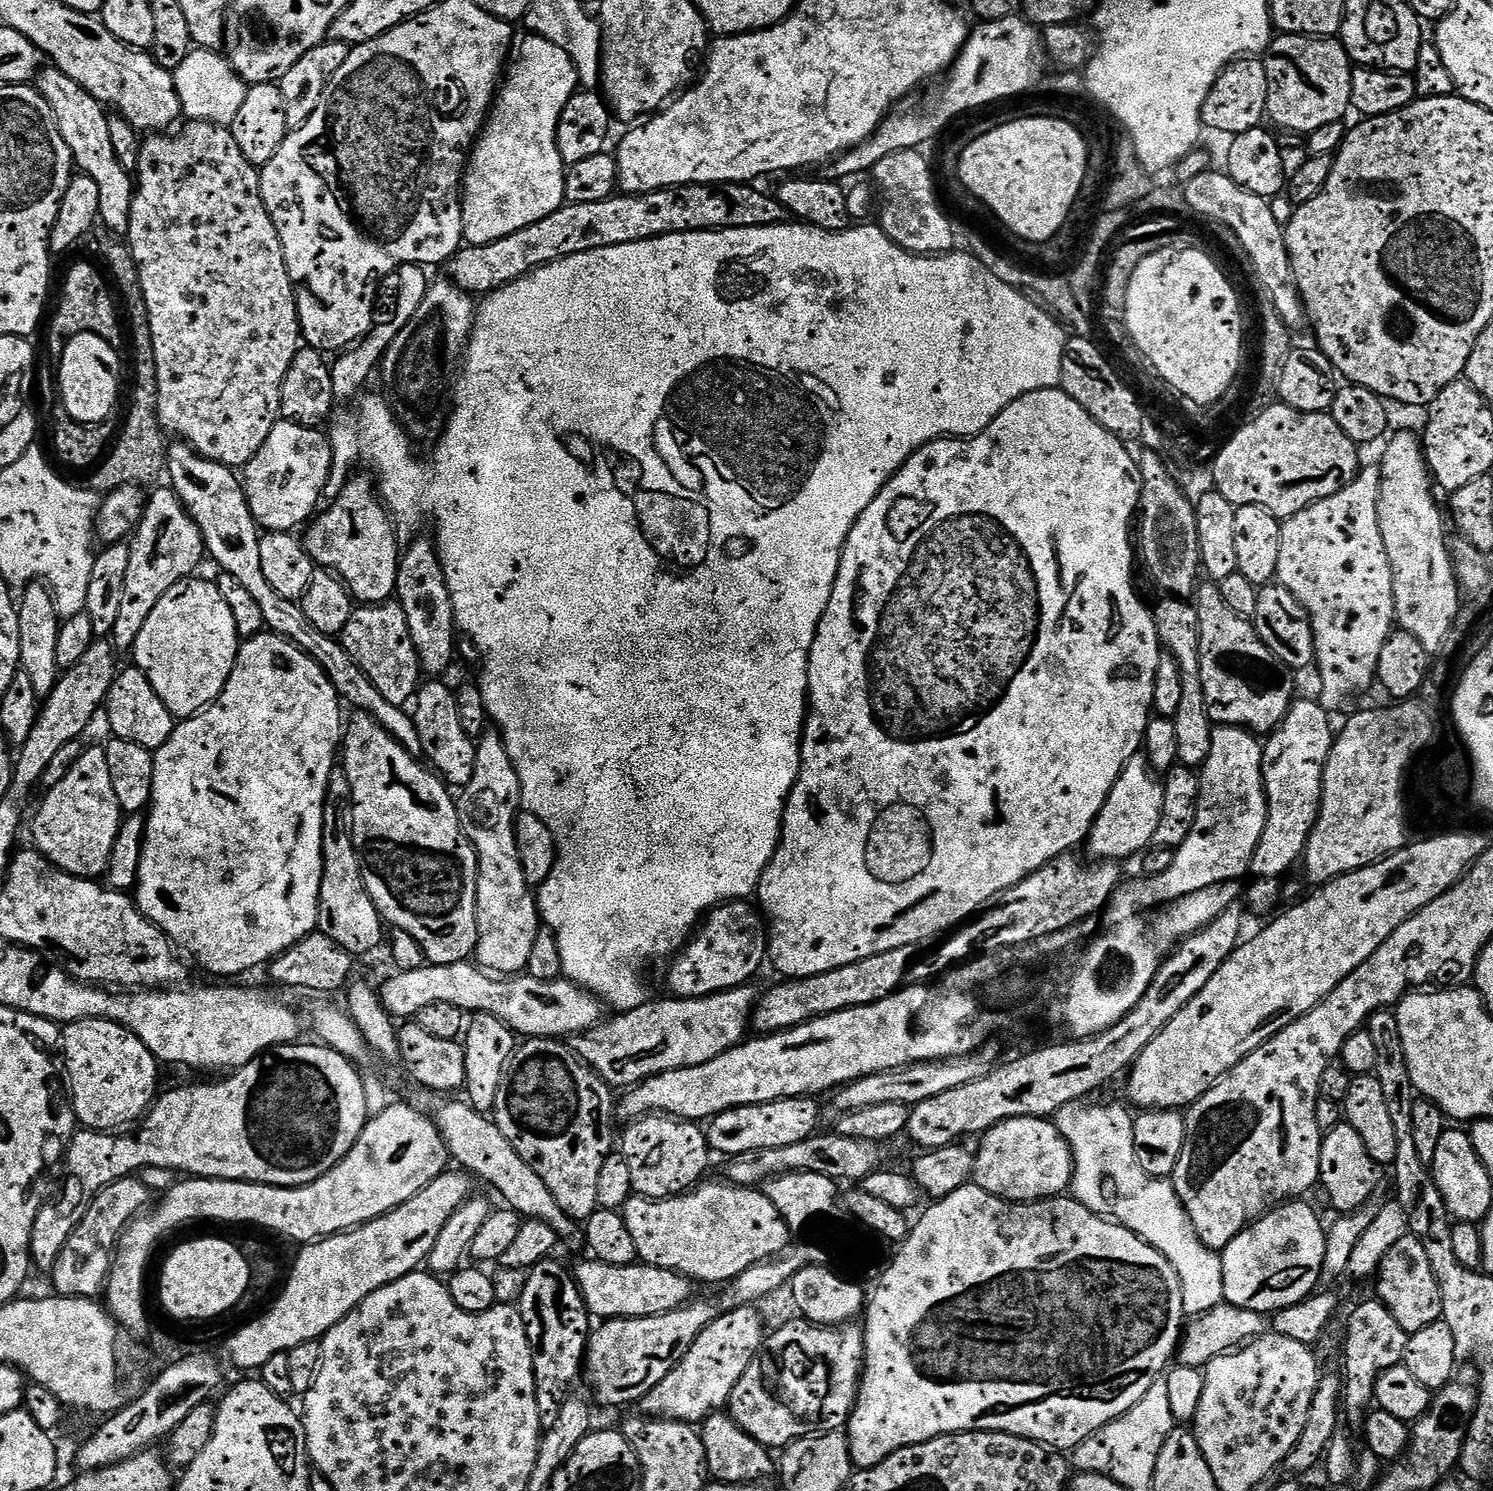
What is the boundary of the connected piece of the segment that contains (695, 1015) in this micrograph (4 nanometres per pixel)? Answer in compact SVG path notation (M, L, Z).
M741 986L698 1000L667 999L649 999L634 1010L613 1015L613 1020L577 1032L570 1040L572 1051L616 1090L670 1070L702 1066L745 1039L758 992L752 986Z

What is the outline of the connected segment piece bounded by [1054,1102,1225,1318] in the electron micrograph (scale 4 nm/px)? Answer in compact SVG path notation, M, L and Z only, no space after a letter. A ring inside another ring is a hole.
M1092 1103L1071 1104L1054 1117L1058 1130L1069 1144L1075 1164L1070 1187L1071 1195L1081 1204L1085 1204L1094 1215L1129 1228L1135 1236L1154 1246L1154 1250L1161 1252L1172 1263L1184 1291L1184 1310L1189 1317L1195 1318L1214 1310L1219 1304L1225 1303L1221 1253L1206 1247L1200 1241L1194 1226L1188 1223L1188 1215L1174 1190L1171 1179L1156 1180L1150 1174L1146 1174L1142 1166L1138 1166L1138 1158L1134 1154L1133 1113L1128 1113L1120 1104Z

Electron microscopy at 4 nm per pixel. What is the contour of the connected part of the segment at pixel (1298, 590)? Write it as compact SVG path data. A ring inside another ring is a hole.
M1361 467L1359 476L1350 486L1310 504L1306 510L1287 517L1281 523L1282 546L1278 553L1276 580L1310 614L1314 630L1316 658L1315 671L1320 671L1320 705L1329 714L1336 714L1356 700L1376 680L1378 658L1382 646L1392 637L1397 627L1394 606L1394 578L1390 558L1386 558L1386 545L1382 543L1382 530L1378 530L1378 498L1380 497L1379 467Z

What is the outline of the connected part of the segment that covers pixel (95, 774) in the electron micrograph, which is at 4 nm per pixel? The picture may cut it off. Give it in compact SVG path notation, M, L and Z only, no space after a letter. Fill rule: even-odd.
M85 747L70 774L59 777L55 783L45 794L32 824L35 851L43 854L59 871L72 876L103 877L122 823L122 809L114 794L107 751L103 747Z

